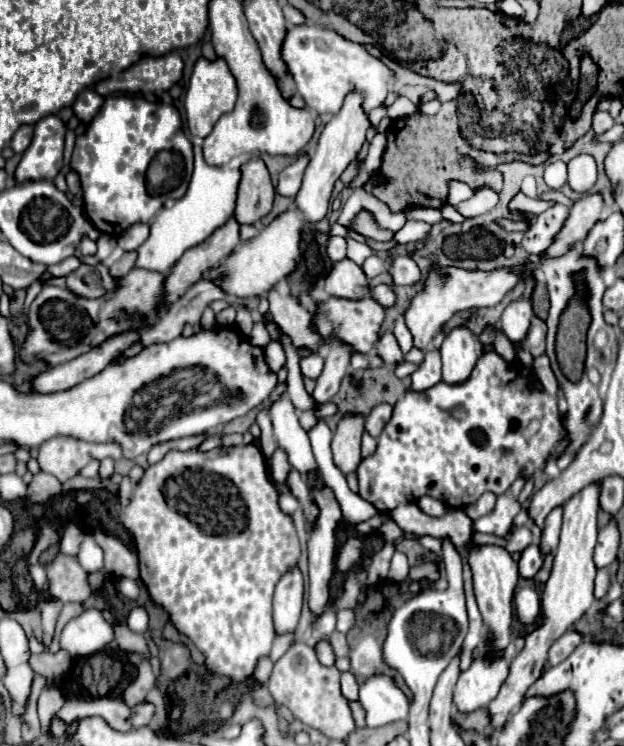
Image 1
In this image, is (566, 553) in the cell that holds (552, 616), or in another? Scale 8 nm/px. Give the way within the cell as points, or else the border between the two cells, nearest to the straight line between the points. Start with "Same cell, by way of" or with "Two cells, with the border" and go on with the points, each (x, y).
Same cell, by way of (565, 593)

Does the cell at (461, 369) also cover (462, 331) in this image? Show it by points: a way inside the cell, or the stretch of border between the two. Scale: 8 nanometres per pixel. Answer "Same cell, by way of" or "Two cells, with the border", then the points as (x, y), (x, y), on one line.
Same cell, by way of (457, 348)

